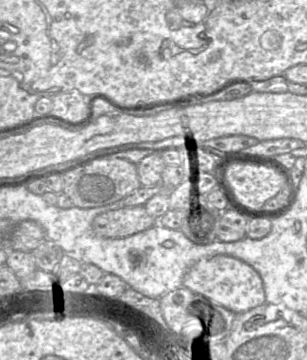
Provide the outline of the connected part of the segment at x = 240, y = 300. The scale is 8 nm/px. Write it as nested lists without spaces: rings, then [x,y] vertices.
[[[226,255],[201,259],[184,276],[182,287],[195,298],[236,313],[246,312],[265,303],[263,282],[257,271],[247,263]]]

